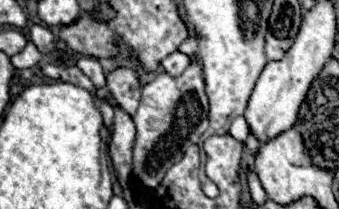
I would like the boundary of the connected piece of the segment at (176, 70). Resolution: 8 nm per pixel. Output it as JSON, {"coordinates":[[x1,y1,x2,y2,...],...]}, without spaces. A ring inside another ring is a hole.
{"coordinates":[[174,51,172,55,168,55,164,61,162,61,162,67,166,73,170,75,182,75,184,73,184,67,188,67,190,63,190,57,180,53,180,51]]}

